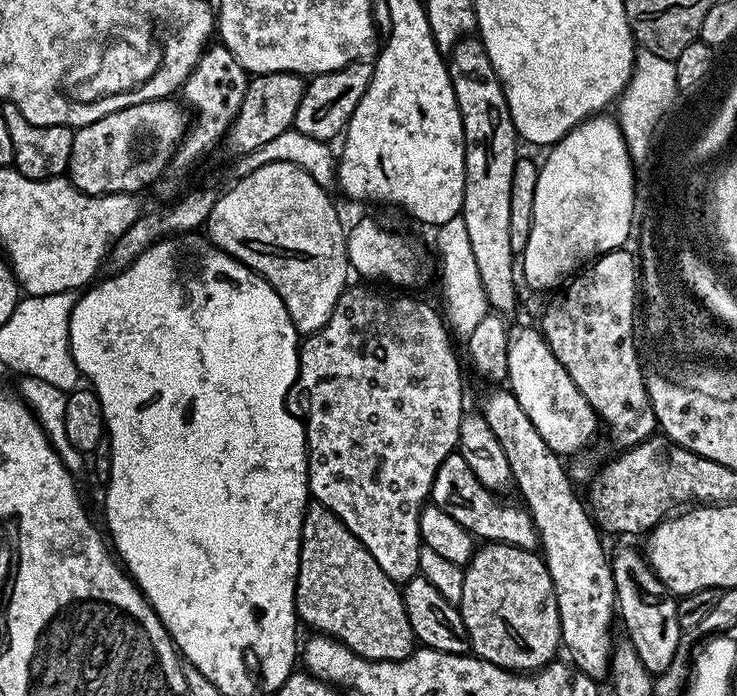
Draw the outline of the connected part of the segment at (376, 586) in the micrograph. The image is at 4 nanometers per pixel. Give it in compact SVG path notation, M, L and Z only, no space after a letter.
M309 503L304 509L300 531L300 569L296 575L296 614L301 621L313 624L317 633L342 640L346 647L367 660L404 660L412 655L418 641L412 632L402 588L374 562L370 550L325 504Z

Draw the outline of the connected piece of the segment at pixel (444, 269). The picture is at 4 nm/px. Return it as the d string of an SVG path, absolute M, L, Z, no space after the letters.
M463 215L450 218L450 222L439 225L436 232L436 252L440 255L440 276L444 279L443 315L451 335L467 338L474 334L478 322L490 315L486 292L482 290L482 276L474 262L474 250L470 247L470 237L466 235L466 222Z

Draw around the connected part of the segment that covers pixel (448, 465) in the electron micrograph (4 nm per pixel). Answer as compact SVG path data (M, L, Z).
M455 451L445 458L442 466L438 466L430 500L442 510L446 510L446 514L450 514L454 522L461 524L473 537L481 541L503 542L513 544L516 548L535 549L538 535L528 509L519 503L507 504L499 498L495 491L488 489L474 476L474 471L470 470L466 459L460 456L459 451Z

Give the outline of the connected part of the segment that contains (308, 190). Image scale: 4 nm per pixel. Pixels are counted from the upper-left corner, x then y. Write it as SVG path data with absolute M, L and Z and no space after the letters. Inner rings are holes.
M274 162L246 174L246 178L235 181L229 192L220 192L214 210L206 225L206 236L217 249L233 256L238 262L254 270L282 298L294 322L297 333L311 334L322 330L349 283L348 242L346 224L340 221L328 192L312 172L302 170L290 162Z

